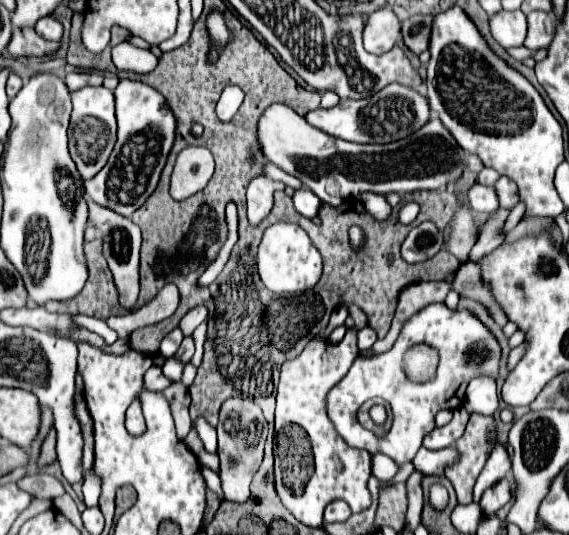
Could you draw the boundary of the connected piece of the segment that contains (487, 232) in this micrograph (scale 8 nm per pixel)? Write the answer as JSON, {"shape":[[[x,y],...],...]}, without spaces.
{"shape":[[[500,208],[500,210],[488,220],[488,224],[482,228],[482,232],[480,232],[480,236],[478,236],[478,242],[476,242],[474,248],[470,250],[468,262],[478,262],[482,256],[490,254],[492,250],[496,250],[496,248],[502,244],[504,236],[500,234],[500,228],[502,228],[506,216],[508,216],[508,210],[502,210],[502,208]]]}

